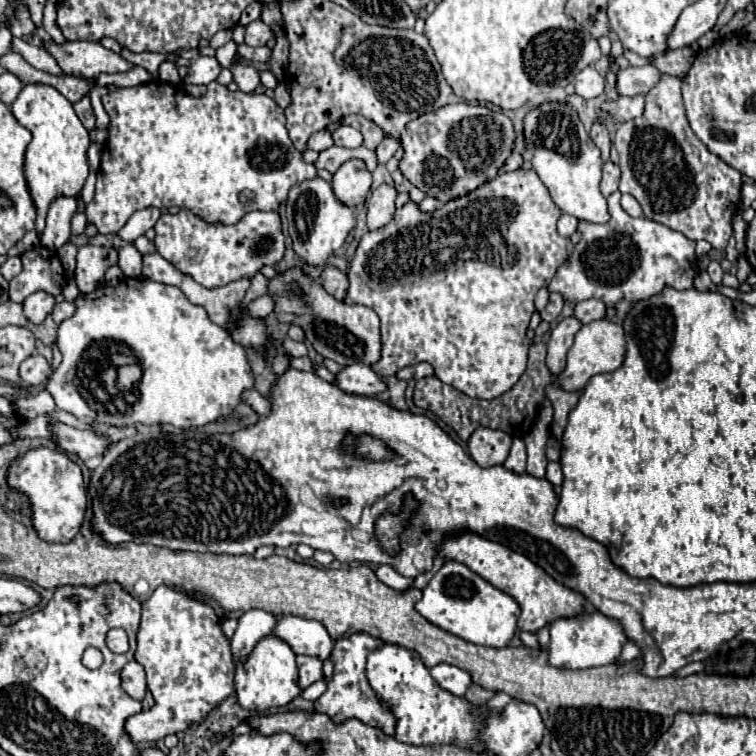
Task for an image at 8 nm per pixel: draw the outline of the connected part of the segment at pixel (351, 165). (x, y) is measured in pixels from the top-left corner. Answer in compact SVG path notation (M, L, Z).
M351 159L343 163L333 175L331 187L335 189L335 197L339 197L343 205L351 205L351 209L357 209L371 189L371 173L365 169L363 161Z

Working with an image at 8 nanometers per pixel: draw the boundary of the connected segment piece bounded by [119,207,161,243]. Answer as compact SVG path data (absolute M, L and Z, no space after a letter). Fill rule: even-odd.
M147 207L143 211L137 211L131 215L131 219L125 223L125 227L119 231L119 237L133 243L137 237L145 235L147 229L155 227L159 217L161 217L161 211L157 207Z

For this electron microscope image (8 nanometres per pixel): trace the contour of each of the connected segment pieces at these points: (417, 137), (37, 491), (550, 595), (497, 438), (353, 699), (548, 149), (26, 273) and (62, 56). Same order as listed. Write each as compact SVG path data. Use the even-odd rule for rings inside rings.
M455 103L433 113L425 113L415 121L411 121L401 133L401 145L405 149L405 155L399 161L399 169L403 177L411 181L417 189L421 189L427 197L435 197L445 205L453 199L465 197L467 193L479 189L479 185L485 185L487 181L493 181L495 177L499 177L501 167L505 165L507 157L513 151L515 129L511 119L499 111L491 111L489 107L483 107L483 105Z
M37 447L19 455L7 471L7 487L27 497L27 505L33 511L31 523L43 541L67 543L79 535L87 511L87 489L81 467L63 451Z
M463 533L459 537L445 539L439 547L439 555L443 555L445 559L453 559L453 561L467 565L471 571L475 571L477 575L487 579L491 585L495 585L497 589L511 595L521 607L521 615L517 621L517 627L521 631L539 633L539 629L551 625L553 621L557 621L561 617L577 617L577 615L587 613L587 607L585 607L587 599L581 593L557 583L531 559L503 547L501 543L487 541L487 539L473 535L473 533Z
M475 429L467 441L469 455L475 459L481 467L501 465L505 463L509 449L511 449L511 435L499 431L499 429Z
M355 633L355 635L349 635L349 637L343 637L343 639L335 641L335 647L333 647L333 653L331 653L331 661L333 661L335 671L333 671L331 683L327 685L327 691L315 701L315 711L317 713L329 715L331 721L335 721L335 725L355 717L355 719L363 721L365 725L381 729L389 737L395 735L395 727L397 727L395 725L395 721L397 721L395 713L379 701L377 693L371 689L371 685L365 677L365 659L371 653L371 649L377 649L381 645L383 645L383 641L379 641L379 639L375 639L367 633Z
M545 103L537 109L533 109L531 113L527 113L525 117L525 143L527 149L533 151L533 169L537 171L539 179L547 185L555 205L567 213L573 215L581 221L591 221L591 223L599 223L605 225L609 221L609 211L607 211L607 197L603 197L599 183L601 183L601 153L597 149L597 145L591 141L587 129L583 127L581 119L577 117L577 111L565 103Z
M29 249L21 255L23 269L9 281L9 299L21 303L31 293L45 291L53 297L61 295L65 271L59 257L47 249Z
M43 41L43 47L55 57L65 75L93 79L99 73L121 73L133 67L133 63L125 61L121 55L93 41L65 41L63 45Z

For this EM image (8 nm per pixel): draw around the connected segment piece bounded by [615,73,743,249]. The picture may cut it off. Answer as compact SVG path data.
M661 73L645 99L643 117L619 125L615 149L621 167L619 191L633 195L647 219L667 225L691 241L705 239L715 249L725 249L733 233L731 219L739 209L743 179L737 169L709 153L691 131L683 109L679 77Z

